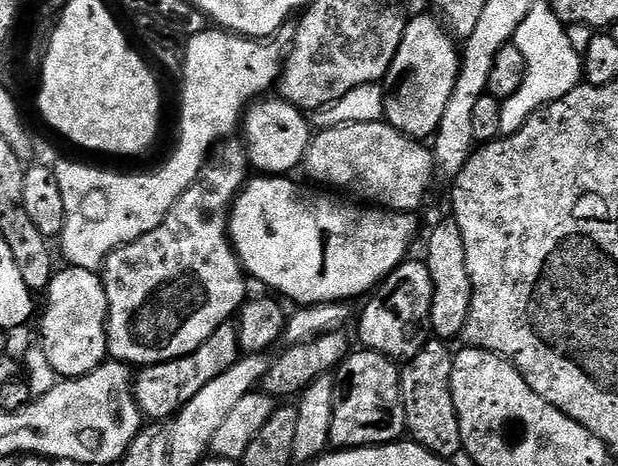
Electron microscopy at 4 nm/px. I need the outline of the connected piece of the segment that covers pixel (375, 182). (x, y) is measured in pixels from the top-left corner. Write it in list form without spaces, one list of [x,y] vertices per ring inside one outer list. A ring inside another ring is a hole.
[[[384,120],[351,123],[312,134],[303,170],[313,181],[354,193],[354,198],[395,213],[417,211],[437,173],[433,150],[420,140],[395,131]]]

